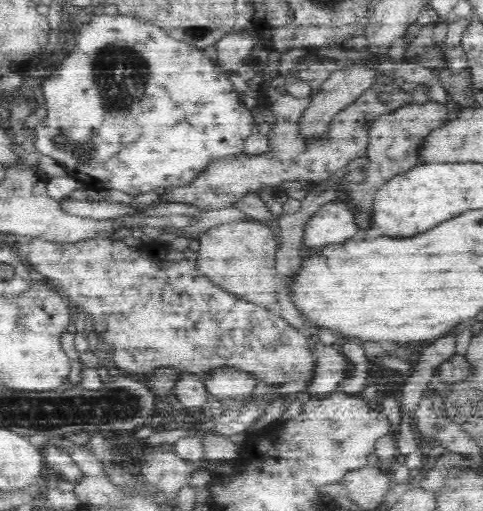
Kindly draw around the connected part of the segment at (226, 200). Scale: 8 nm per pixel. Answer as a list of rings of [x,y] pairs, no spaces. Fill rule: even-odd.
[[[278,74],[269,82],[264,81],[261,76],[258,78],[259,88],[255,90],[255,97],[260,105],[270,109],[270,131],[267,139],[269,150],[266,153],[251,154],[245,149],[242,152],[222,158],[210,159],[209,162],[196,174],[195,178],[183,186],[174,186],[162,195],[158,196],[156,204],[138,204],[131,206],[124,202],[106,202],[104,200],[87,200],[61,202],[61,207],[70,214],[86,216],[96,219],[116,219],[120,216],[137,215],[148,208],[154,208],[160,204],[188,204],[202,210],[214,210],[224,208],[242,201],[248,194],[260,196],[262,190],[273,190],[280,192],[280,185],[283,182],[296,182],[304,180],[313,184],[327,181],[330,177],[348,165],[352,160],[366,155],[370,142],[370,127],[380,115],[394,112],[395,110],[413,104],[411,93],[393,94],[391,101],[382,103],[376,94],[382,90],[390,90],[391,79],[385,82],[374,82],[360,98],[338,110],[334,118],[328,122],[324,132],[314,135],[306,135],[300,131],[300,122],[304,111],[310,106],[314,94],[306,98],[295,98],[285,90],[282,77]]]

